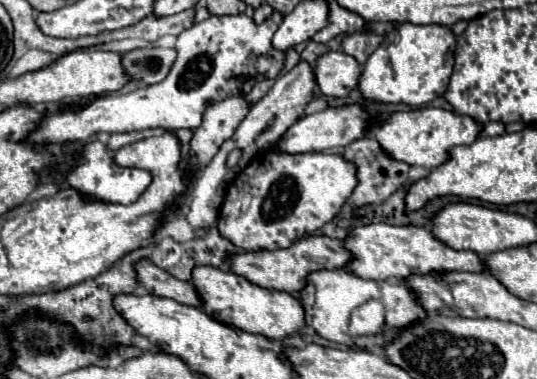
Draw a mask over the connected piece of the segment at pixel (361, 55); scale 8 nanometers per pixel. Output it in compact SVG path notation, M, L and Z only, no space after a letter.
M355 32L355 34L349 34L345 36L341 48L345 54L353 56L361 66L367 62L369 54L381 44L381 36L379 34L361 34L361 32Z

